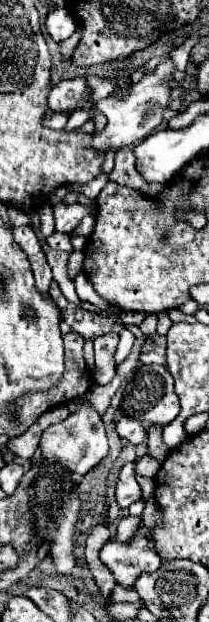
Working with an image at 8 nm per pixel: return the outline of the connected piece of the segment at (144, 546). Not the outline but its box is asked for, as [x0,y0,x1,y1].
[101,527,161,587]

